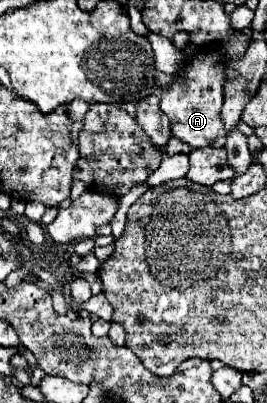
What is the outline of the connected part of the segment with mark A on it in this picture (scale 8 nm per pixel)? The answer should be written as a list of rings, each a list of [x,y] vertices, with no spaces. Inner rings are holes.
[[[232,33],[230,39],[224,41],[224,47],[216,51],[200,51],[196,57],[188,59],[180,71],[178,83],[174,83],[168,91],[160,95],[160,109],[168,115],[172,135],[180,141],[198,147],[224,147],[224,124],[220,115],[222,109],[222,85],[226,79],[226,65],[230,57],[242,55],[246,51],[246,43],[250,37],[242,33]]]

